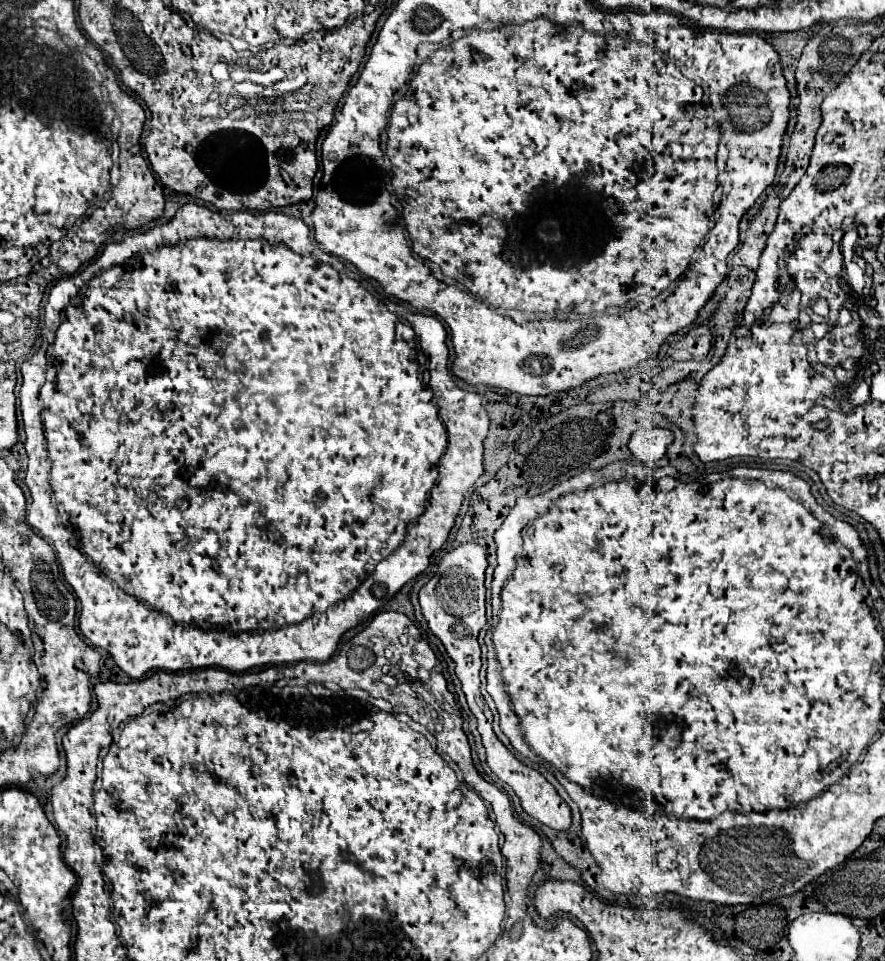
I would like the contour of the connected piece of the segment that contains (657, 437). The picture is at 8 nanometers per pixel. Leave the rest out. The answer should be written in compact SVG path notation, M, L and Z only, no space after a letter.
M639 428L633 432L627 448L631 450L633 458L645 466L653 466L657 460L663 458L667 446L673 442L673 434L663 428Z

